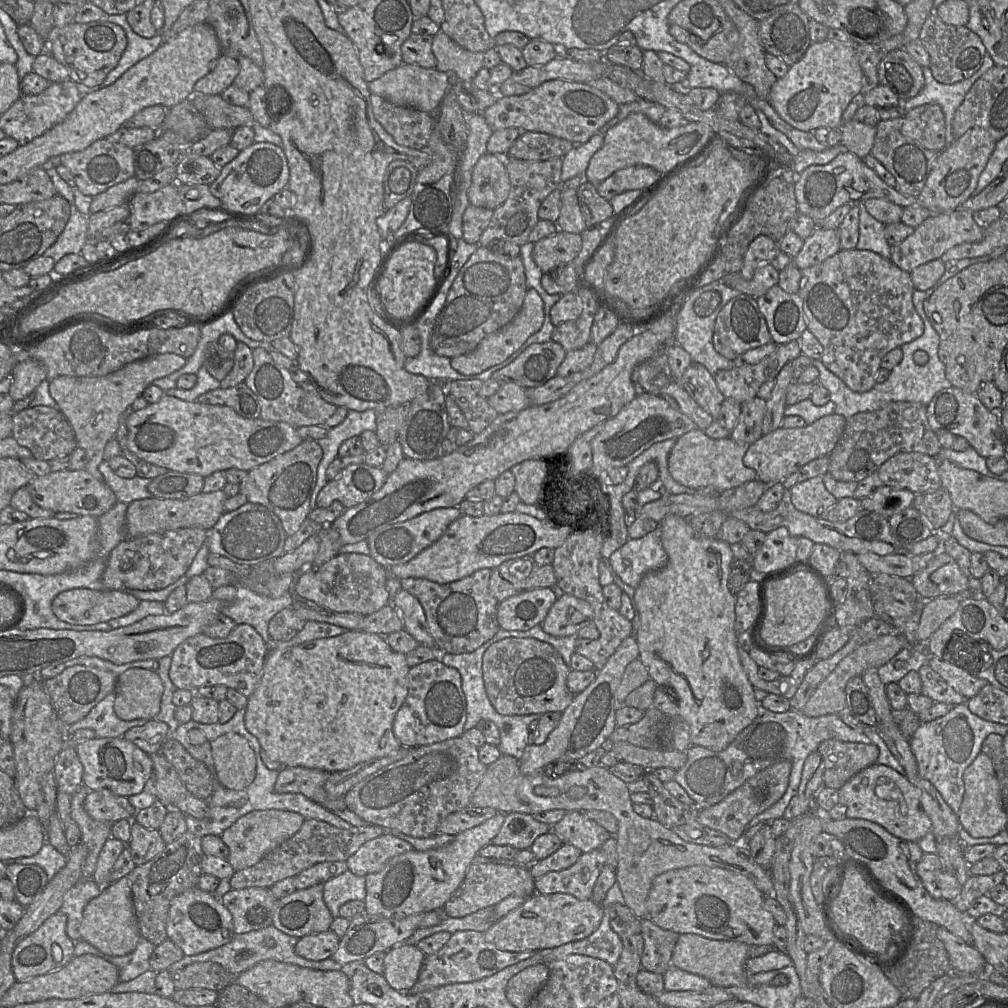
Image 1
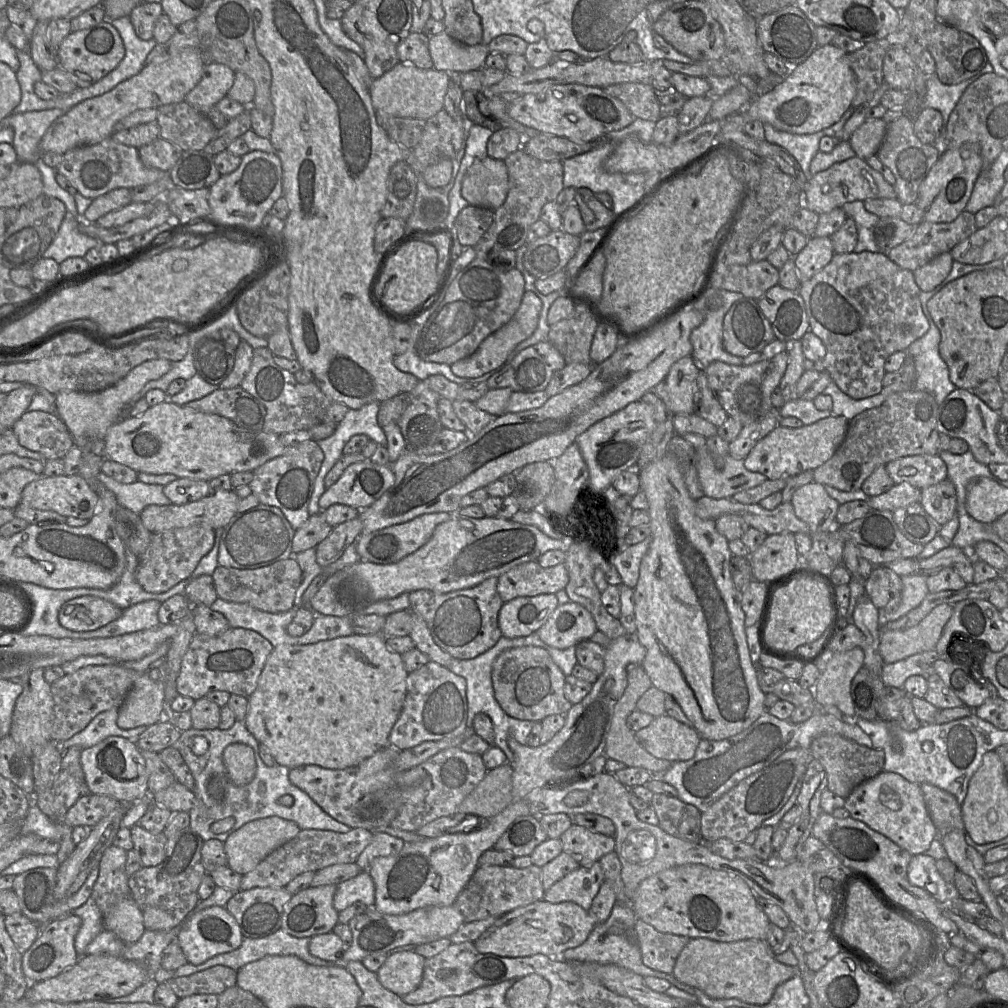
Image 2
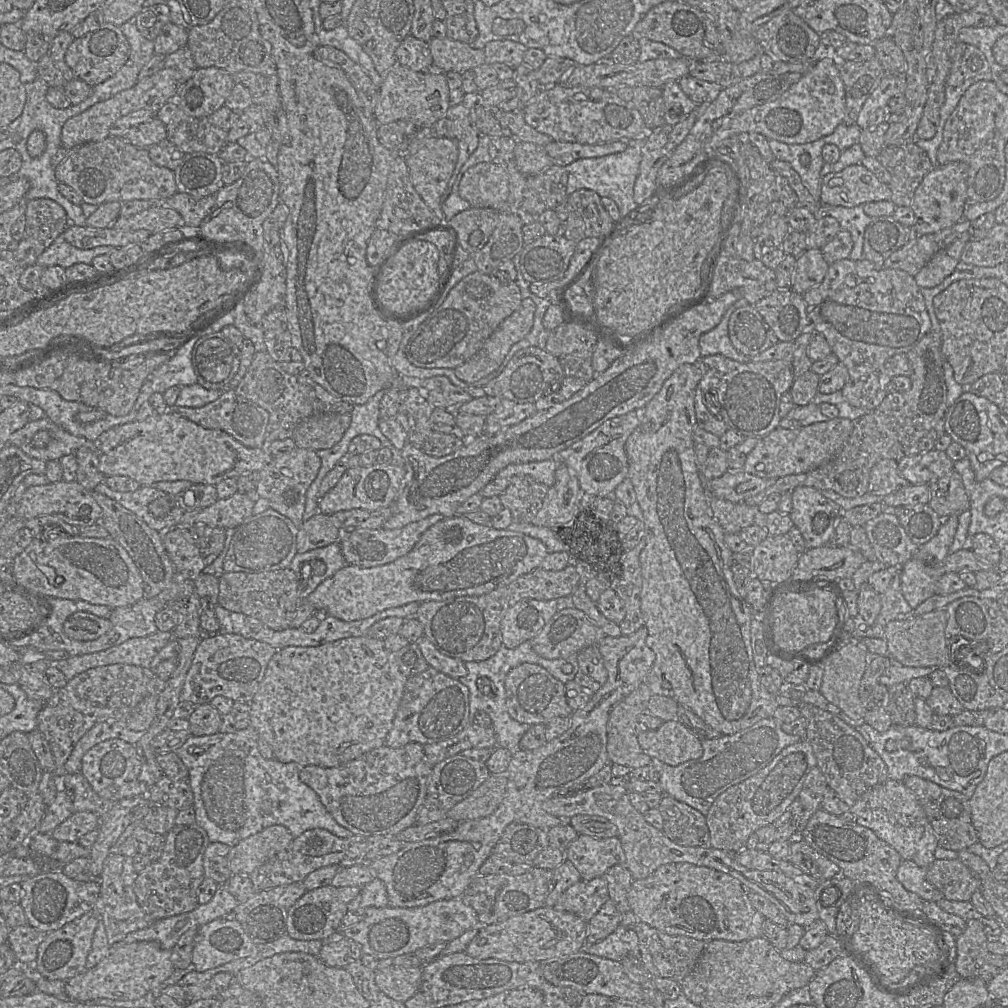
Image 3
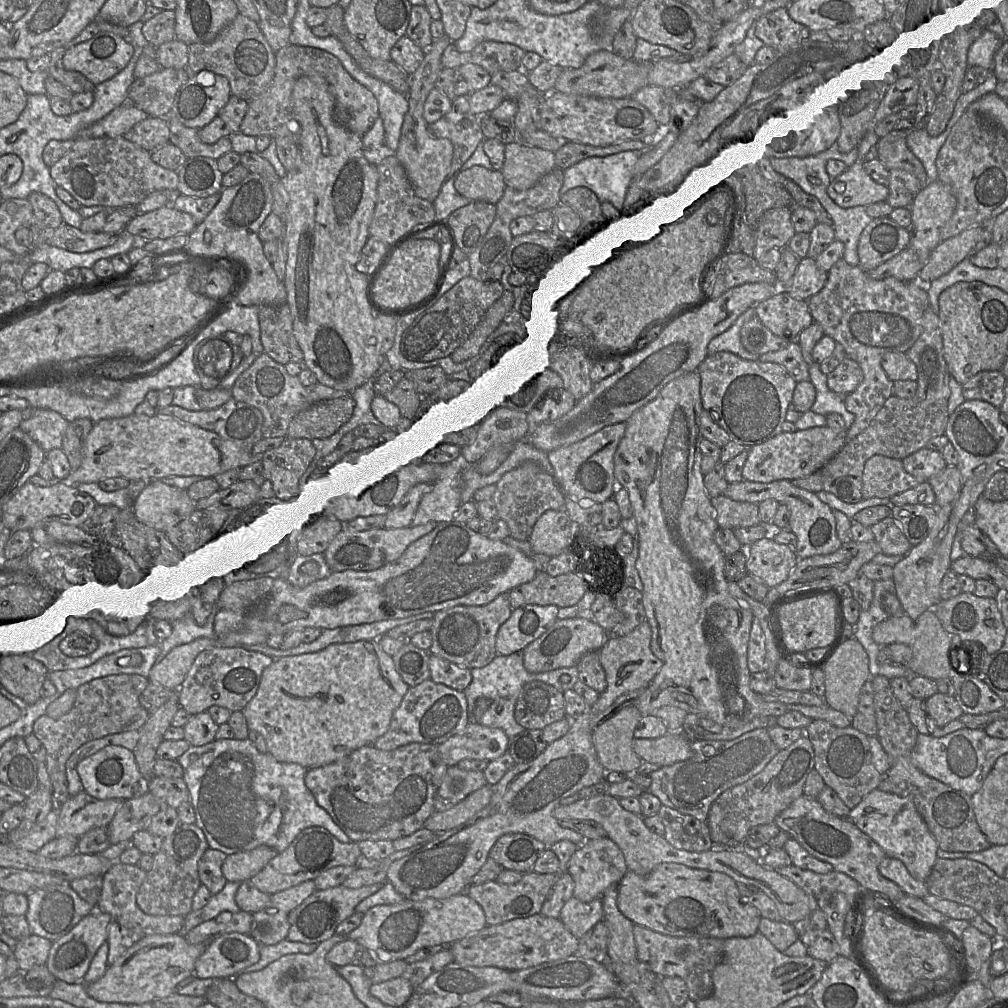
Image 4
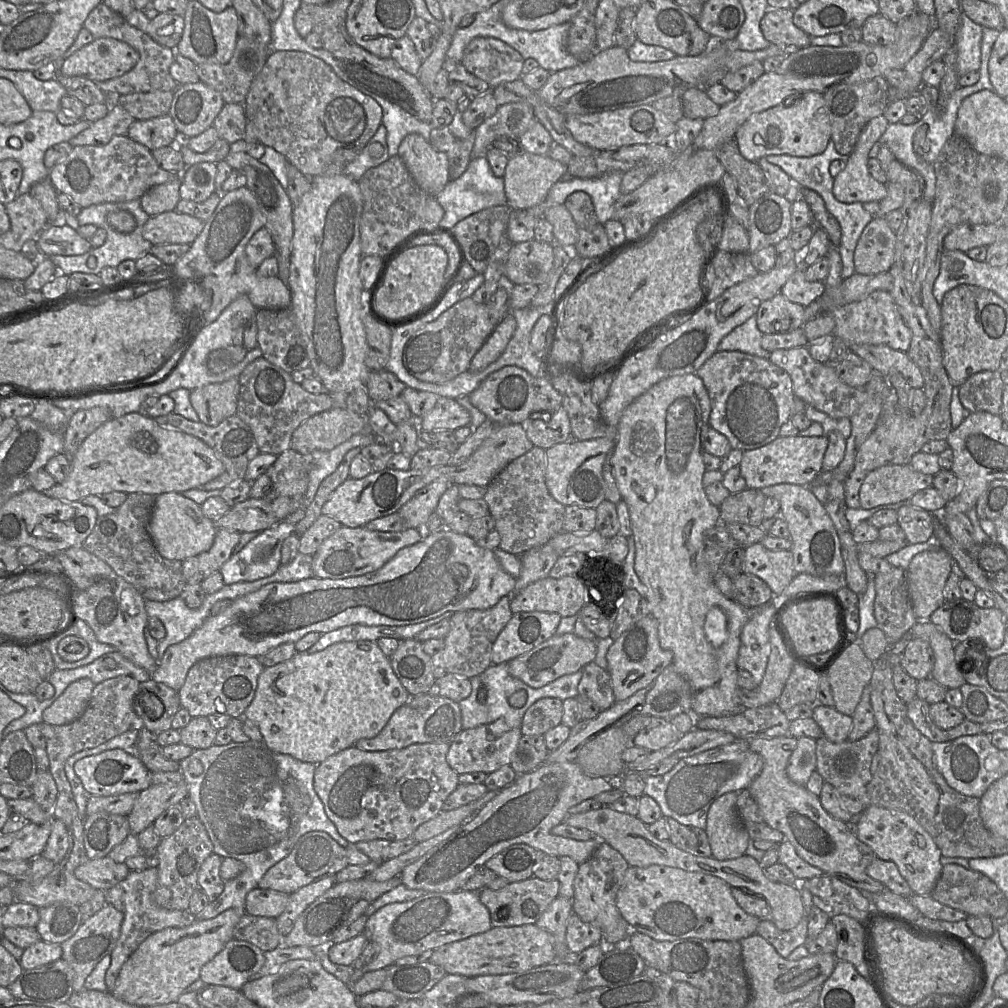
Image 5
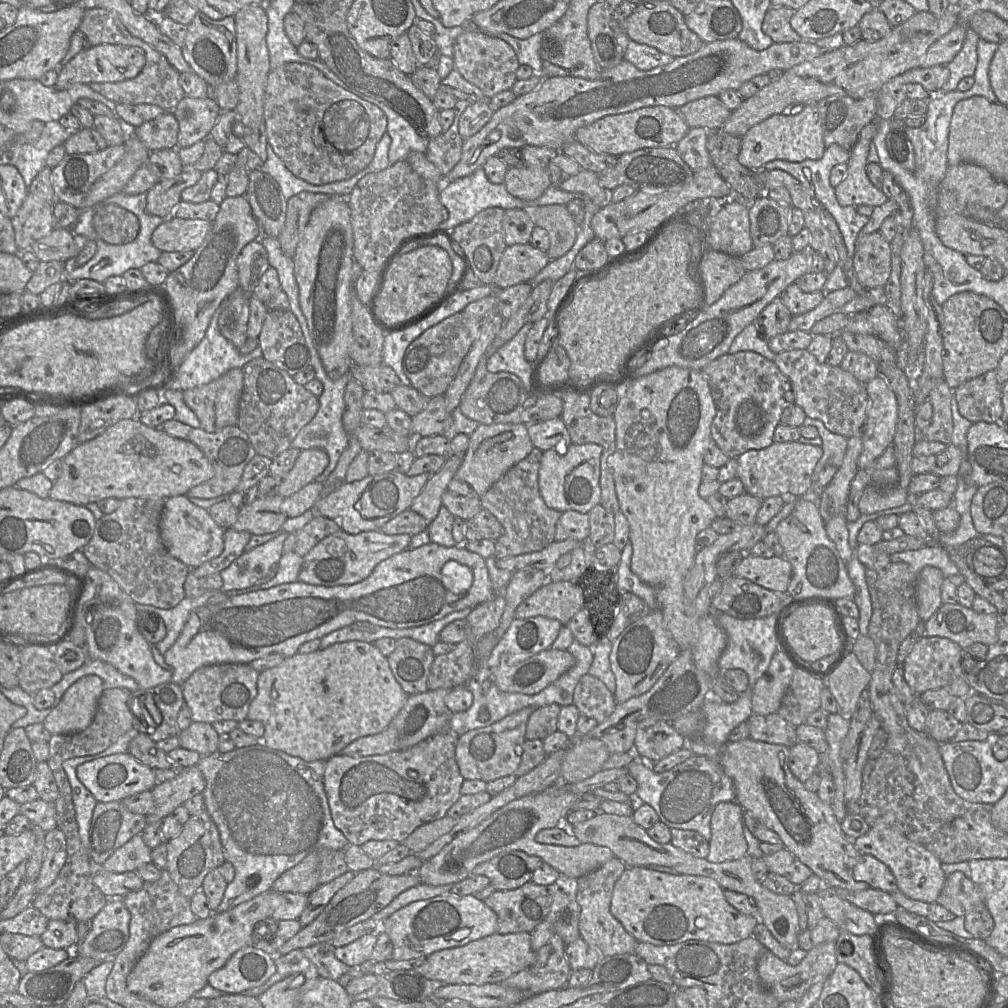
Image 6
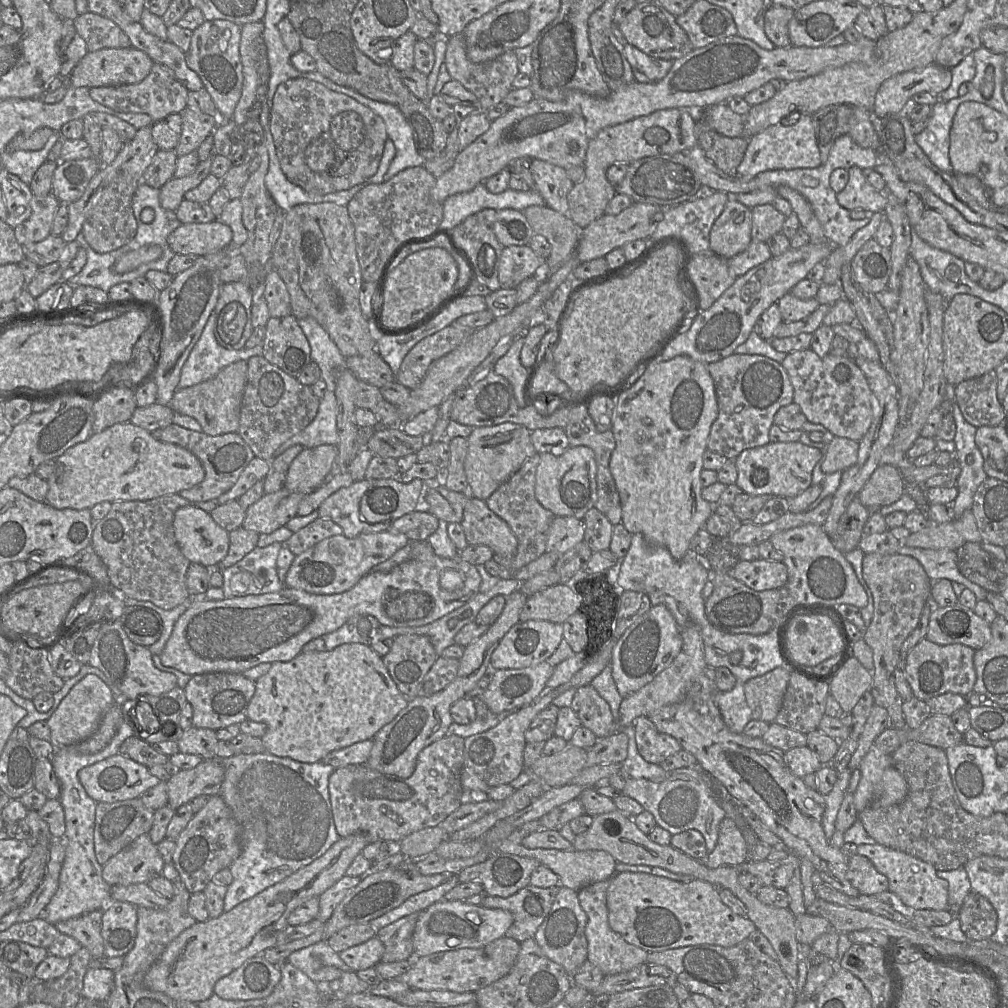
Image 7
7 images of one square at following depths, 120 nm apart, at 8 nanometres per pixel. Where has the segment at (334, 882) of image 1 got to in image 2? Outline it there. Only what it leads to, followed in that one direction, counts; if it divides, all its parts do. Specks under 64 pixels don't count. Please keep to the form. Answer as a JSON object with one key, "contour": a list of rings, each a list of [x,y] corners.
{"contour":[[[362,871],[356,877],[337,884],[333,906],[340,912],[358,901],[368,908],[373,908],[375,904],[375,886],[367,871]]]}

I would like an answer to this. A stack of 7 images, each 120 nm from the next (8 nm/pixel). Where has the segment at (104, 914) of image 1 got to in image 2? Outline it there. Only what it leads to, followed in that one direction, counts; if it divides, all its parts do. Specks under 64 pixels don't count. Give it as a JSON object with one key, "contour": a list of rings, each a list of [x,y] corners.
{"contour":[[[131,895],[107,913],[103,922],[104,929],[114,933],[124,944],[137,942],[146,930],[142,913]]]}

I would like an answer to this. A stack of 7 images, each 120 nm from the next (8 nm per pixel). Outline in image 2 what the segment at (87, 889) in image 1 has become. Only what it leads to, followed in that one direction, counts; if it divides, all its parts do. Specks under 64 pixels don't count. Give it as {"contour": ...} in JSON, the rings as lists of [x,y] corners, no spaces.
{"contour":[[[92,897],[74,909],[72,914],[80,917],[82,921],[74,941],[76,953],[80,957],[86,955],[86,947],[104,930],[103,915]]]}

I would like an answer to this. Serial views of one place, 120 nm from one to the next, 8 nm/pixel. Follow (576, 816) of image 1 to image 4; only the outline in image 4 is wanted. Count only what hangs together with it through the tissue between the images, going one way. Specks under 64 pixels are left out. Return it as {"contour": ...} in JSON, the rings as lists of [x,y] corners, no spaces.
{"contour":[[[606,836],[585,840],[582,845],[579,845],[568,862],[567,872],[574,881],[573,896],[582,902],[590,902],[601,898],[609,886],[619,884],[628,869],[620,848]]]}

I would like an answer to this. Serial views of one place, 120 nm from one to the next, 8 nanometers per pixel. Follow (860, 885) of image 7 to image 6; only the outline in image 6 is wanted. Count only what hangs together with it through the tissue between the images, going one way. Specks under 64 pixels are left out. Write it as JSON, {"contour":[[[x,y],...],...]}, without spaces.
{"contour":[[[862,854],[853,869],[856,881],[865,882],[873,889],[889,894],[899,891],[896,879],[887,865],[869,854]]]}

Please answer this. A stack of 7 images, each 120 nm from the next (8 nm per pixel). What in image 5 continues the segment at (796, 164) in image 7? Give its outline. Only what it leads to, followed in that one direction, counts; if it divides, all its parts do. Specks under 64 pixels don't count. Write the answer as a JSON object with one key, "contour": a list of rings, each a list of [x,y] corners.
{"contour":[[[802,93],[790,106],[777,106],[752,114],[737,130],[734,139],[741,155],[753,162],[768,155],[810,157],[821,154],[831,140],[831,123],[824,95]]]}

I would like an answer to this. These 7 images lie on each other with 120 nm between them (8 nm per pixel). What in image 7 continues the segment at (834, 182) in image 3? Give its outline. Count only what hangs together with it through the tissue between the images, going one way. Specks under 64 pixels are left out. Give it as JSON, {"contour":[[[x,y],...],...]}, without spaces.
{"contour":[[[852,166],[847,171],[848,182],[836,195],[838,203],[849,211],[863,209],[871,213],[883,212],[887,203],[885,193],[866,180],[861,168]]]}

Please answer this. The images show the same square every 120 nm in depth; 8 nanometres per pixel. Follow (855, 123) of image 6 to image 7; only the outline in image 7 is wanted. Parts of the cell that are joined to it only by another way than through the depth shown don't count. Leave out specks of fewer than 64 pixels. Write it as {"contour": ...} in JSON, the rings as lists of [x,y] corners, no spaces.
{"contour":[[[833,104],[819,109],[812,115],[816,142],[821,162],[825,163],[835,140],[849,131],[849,119],[853,113],[852,104]]]}

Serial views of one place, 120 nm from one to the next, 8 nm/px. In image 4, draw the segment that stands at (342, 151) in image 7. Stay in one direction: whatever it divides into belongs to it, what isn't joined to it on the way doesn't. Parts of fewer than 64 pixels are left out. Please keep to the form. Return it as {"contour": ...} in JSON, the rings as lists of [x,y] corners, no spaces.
{"contour":[[[287,45],[275,52],[274,77],[269,87],[248,102],[247,112],[240,124],[239,132],[247,136],[268,136],[290,138],[298,145],[301,126],[294,117],[292,90],[295,82],[302,76],[319,75],[323,77],[335,99],[333,120],[344,129],[359,136],[366,134],[379,118],[379,105],[374,94],[356,81],[333,54],[306,46]]]}

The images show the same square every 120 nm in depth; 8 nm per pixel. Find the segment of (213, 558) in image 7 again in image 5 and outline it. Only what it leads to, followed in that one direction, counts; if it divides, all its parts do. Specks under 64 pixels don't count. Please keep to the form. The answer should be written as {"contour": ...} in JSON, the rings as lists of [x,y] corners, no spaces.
{"contour":[[[178,492],[155,497],[149,522],[149,533],[157,551],[167,559],[184,561],[209,550],[217,532],[215,523],[207,518],[201,506]]]}

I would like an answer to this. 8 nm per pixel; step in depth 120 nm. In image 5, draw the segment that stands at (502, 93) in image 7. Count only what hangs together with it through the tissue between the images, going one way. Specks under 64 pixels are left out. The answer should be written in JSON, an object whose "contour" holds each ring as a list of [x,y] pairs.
{"contour":[[[476,37],[466,46],[460,63],[493,89],[501,83],[520,78],[524,60],[517,50],[502,40],[494,37]]]}

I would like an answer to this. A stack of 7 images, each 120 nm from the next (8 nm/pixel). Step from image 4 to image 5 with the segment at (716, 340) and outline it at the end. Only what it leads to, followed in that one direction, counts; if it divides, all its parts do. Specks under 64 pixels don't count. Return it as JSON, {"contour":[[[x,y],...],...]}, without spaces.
{"contour":[[[755,315],[751,316],[723,337],[718,345],[718,351],[740,351],[768,359],[770,352],[762,348],[762,336],[763,333],[757,327]]]}

